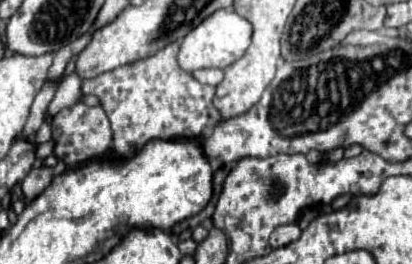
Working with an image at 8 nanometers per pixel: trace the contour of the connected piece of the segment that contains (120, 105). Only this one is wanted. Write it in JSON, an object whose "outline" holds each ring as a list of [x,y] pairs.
{"outline":[[[171,43],[147,59],[83,81],[83,93],[101,99],[111,121],[117,155],[135,157],[151,139],[199,139],[205,127],[213,129],[219,123],[219,111],[213,107],[215,87],[195,81],[191,73],[185,73],[177,65],[177,47],[179,43]]]}

